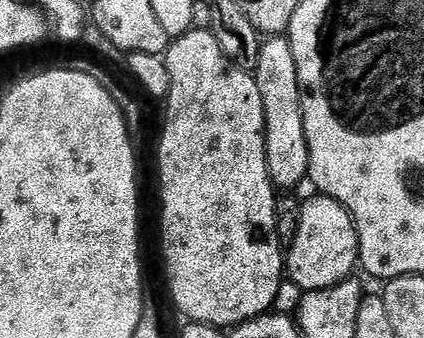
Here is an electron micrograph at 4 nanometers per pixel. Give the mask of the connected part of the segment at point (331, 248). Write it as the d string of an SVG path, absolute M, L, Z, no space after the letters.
M313 194L309 201L306 199L301 205L299 230L295 230L295 238L287 246L288 279L293 279L302 293L314 292L350 279L358 264L357 227L353 225L352 214L330 196Z

